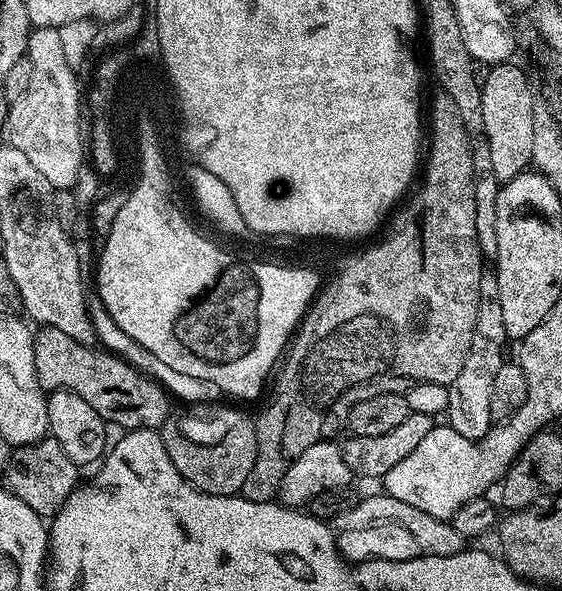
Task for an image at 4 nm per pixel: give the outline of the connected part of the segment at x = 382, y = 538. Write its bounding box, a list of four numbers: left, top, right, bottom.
[331,495,467,563]

